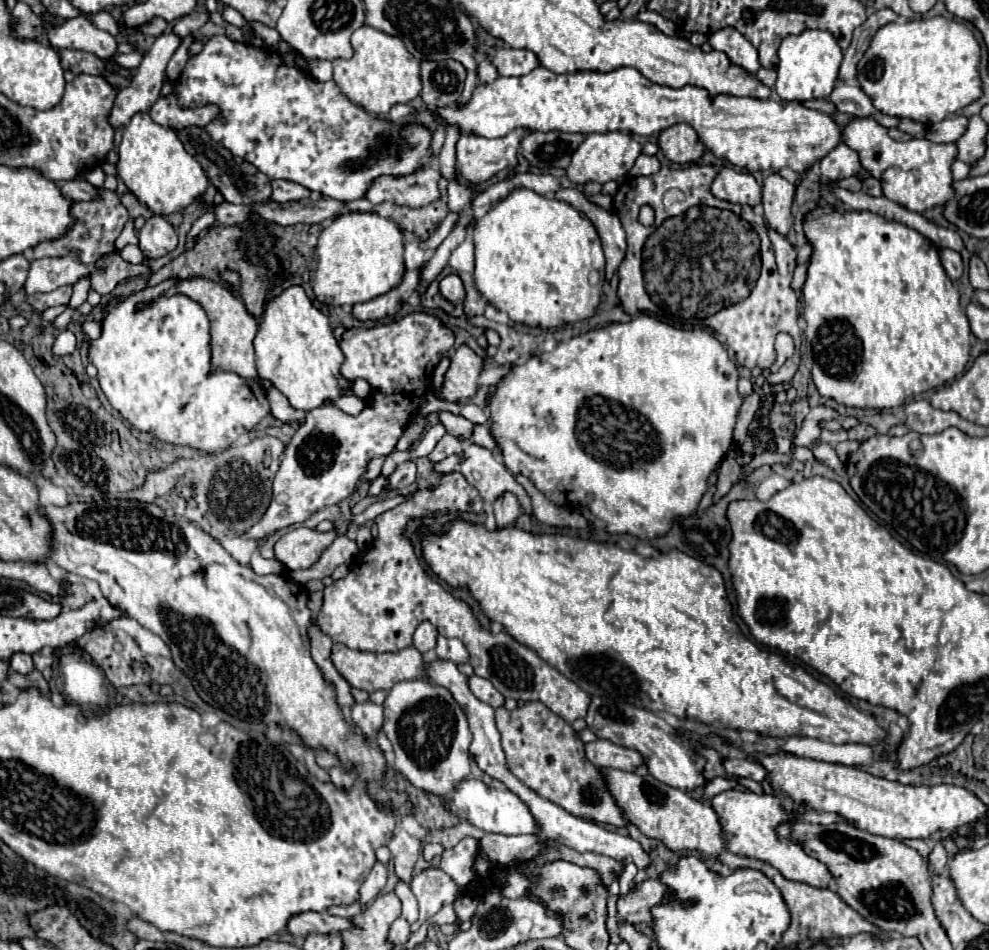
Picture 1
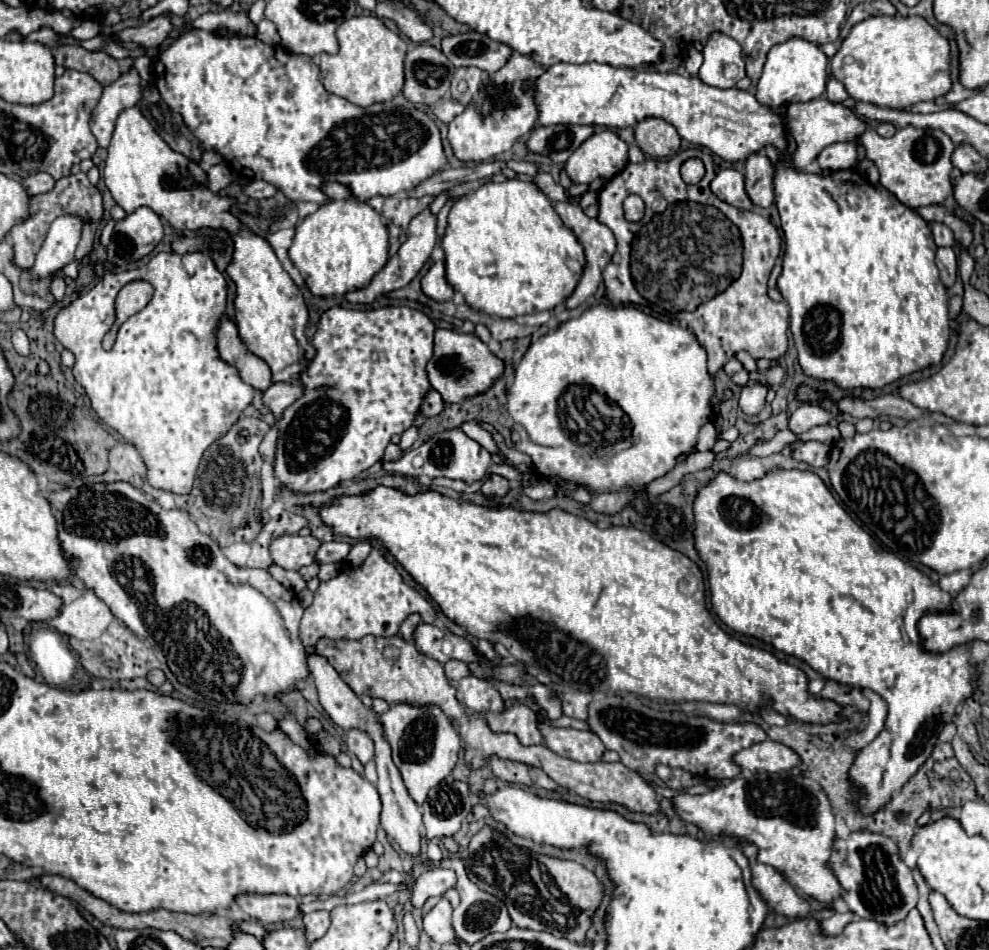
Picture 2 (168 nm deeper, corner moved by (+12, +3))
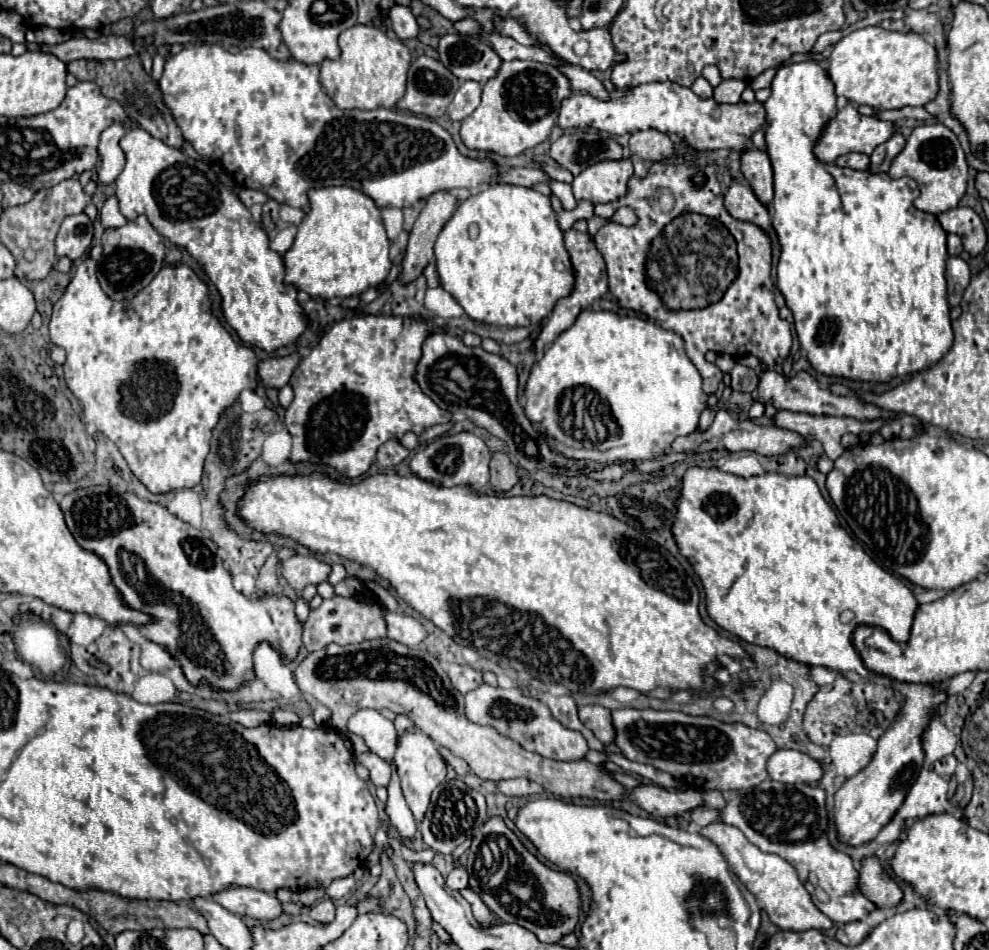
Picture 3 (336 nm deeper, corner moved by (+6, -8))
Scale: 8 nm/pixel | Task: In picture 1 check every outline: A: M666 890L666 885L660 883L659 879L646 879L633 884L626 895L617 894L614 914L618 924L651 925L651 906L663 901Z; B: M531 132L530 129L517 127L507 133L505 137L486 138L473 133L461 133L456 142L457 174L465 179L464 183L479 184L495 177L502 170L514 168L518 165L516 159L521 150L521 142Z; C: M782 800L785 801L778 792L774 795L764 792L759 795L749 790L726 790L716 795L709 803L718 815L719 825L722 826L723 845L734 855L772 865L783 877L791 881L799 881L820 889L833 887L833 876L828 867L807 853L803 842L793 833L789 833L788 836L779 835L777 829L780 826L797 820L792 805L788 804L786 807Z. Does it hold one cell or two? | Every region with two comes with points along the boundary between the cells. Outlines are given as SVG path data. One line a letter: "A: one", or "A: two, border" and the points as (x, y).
A: one
B: one
C: one

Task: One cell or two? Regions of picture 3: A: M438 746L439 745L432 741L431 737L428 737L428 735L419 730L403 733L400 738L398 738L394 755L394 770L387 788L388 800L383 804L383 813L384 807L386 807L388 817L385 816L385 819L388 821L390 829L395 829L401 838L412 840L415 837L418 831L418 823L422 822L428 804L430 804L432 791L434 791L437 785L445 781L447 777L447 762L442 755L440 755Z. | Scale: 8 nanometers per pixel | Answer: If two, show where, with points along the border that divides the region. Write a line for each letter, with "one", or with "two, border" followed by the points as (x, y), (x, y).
A: two, border (394, 768), (399, 779), (403, 798), (417, 823)

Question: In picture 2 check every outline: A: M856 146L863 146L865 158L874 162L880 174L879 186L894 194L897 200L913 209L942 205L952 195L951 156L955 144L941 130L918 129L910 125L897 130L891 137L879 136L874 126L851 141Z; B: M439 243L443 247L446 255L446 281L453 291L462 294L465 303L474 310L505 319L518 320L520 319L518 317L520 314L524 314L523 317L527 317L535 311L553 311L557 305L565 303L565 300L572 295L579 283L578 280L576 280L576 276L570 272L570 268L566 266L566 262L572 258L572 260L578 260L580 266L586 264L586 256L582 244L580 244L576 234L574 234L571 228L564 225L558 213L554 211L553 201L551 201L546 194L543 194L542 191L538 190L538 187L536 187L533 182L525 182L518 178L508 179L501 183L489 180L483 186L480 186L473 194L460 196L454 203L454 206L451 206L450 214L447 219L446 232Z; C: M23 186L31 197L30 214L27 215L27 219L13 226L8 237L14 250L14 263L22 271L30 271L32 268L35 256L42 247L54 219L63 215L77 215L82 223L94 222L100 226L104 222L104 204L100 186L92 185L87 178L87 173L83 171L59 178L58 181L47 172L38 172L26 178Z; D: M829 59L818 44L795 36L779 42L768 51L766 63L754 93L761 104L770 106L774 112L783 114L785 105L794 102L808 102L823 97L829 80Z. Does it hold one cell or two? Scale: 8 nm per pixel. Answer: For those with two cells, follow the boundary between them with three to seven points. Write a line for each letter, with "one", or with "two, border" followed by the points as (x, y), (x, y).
A: one
B: one
C: two, border (56, 180), (52, 189), (30, 196)
D: one

